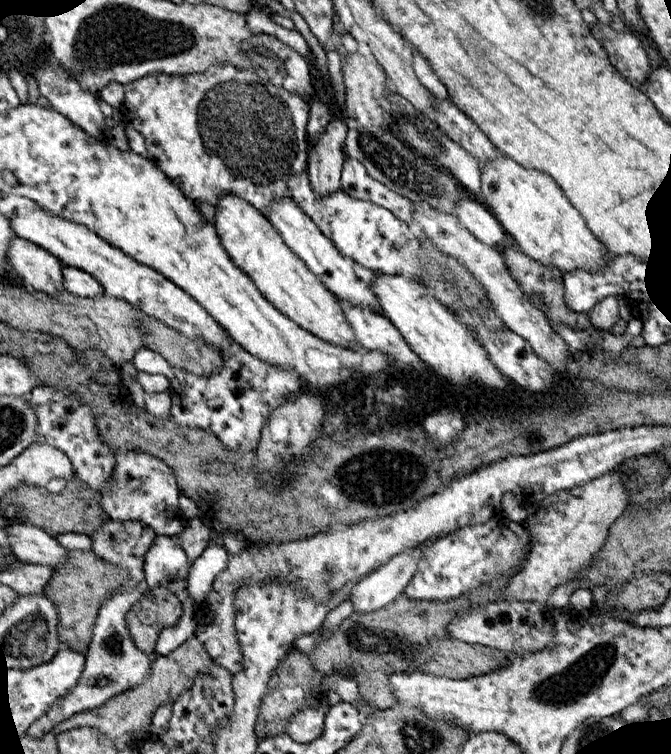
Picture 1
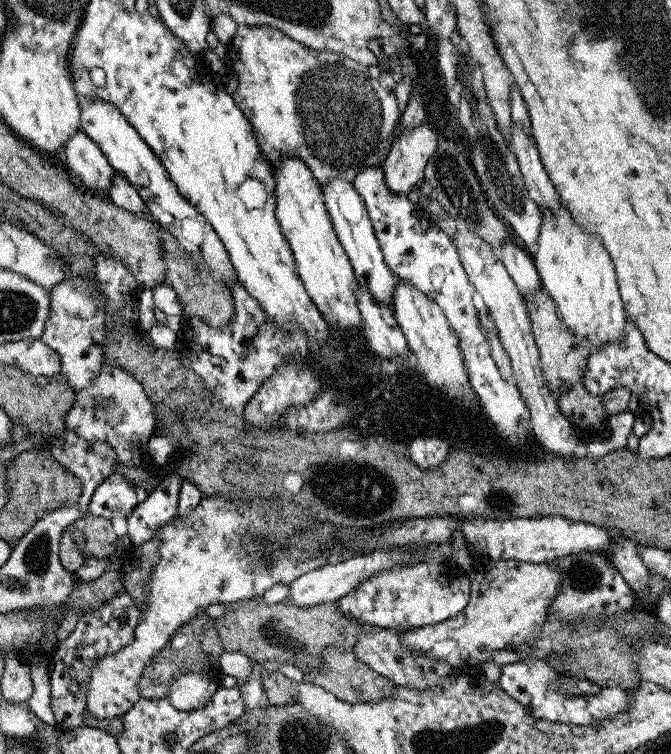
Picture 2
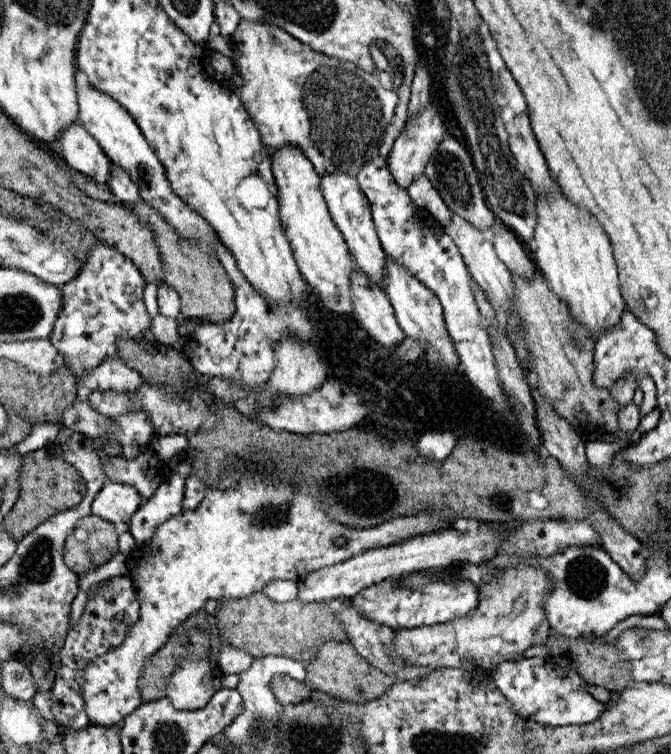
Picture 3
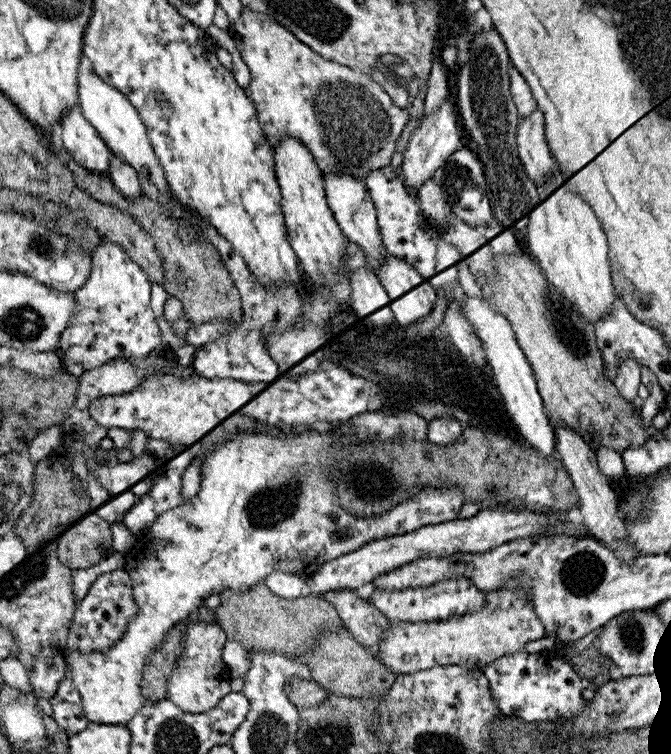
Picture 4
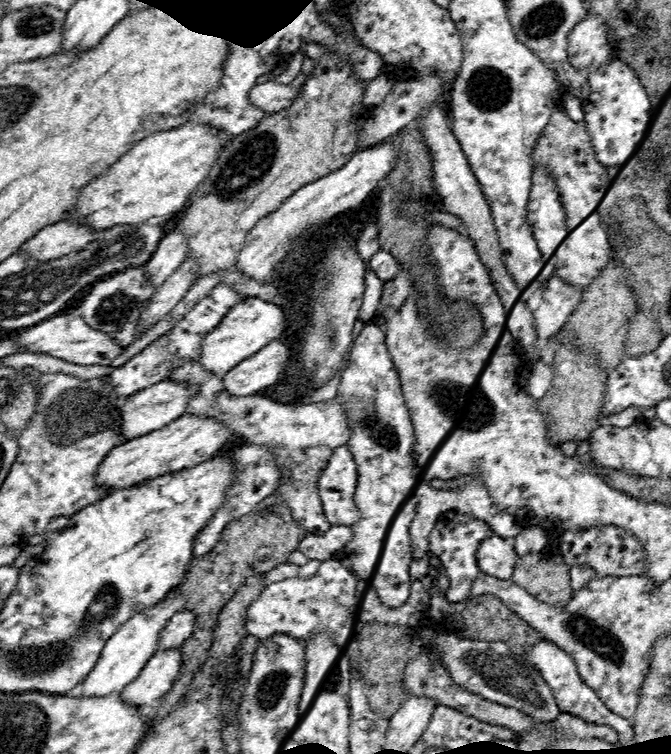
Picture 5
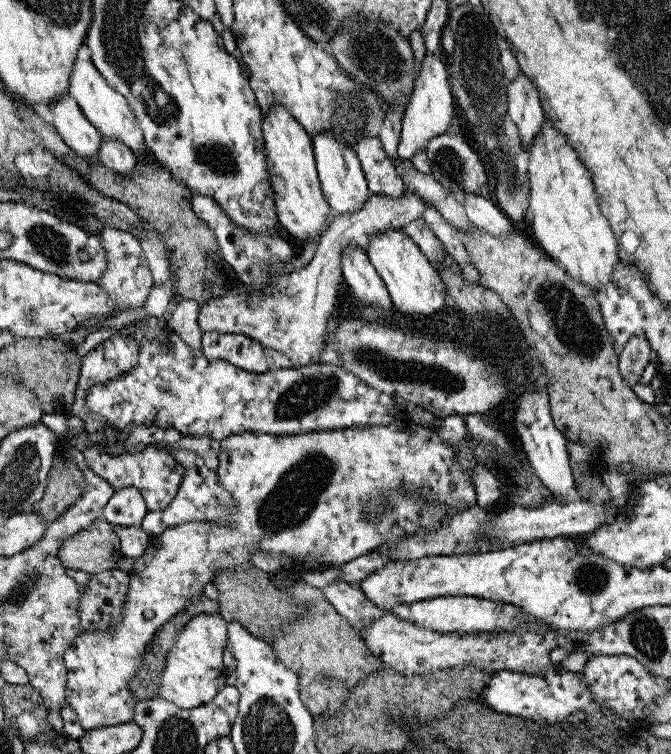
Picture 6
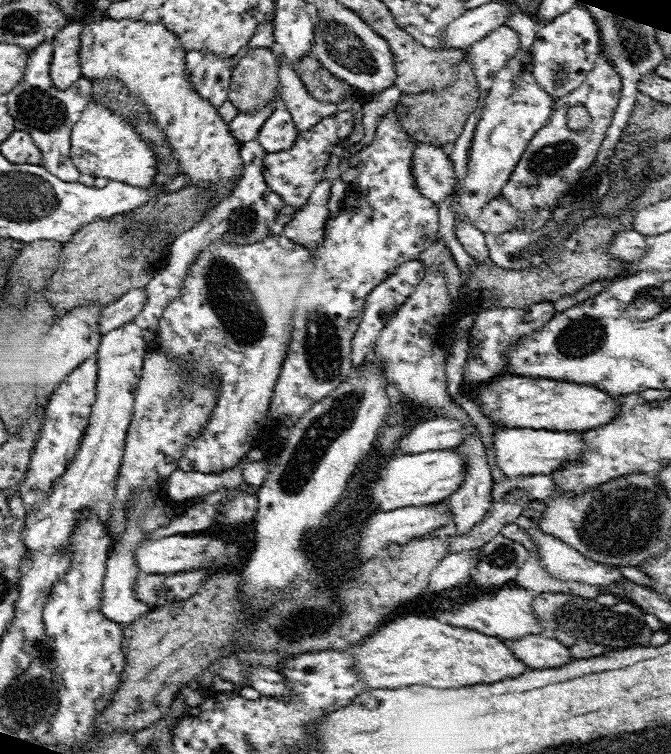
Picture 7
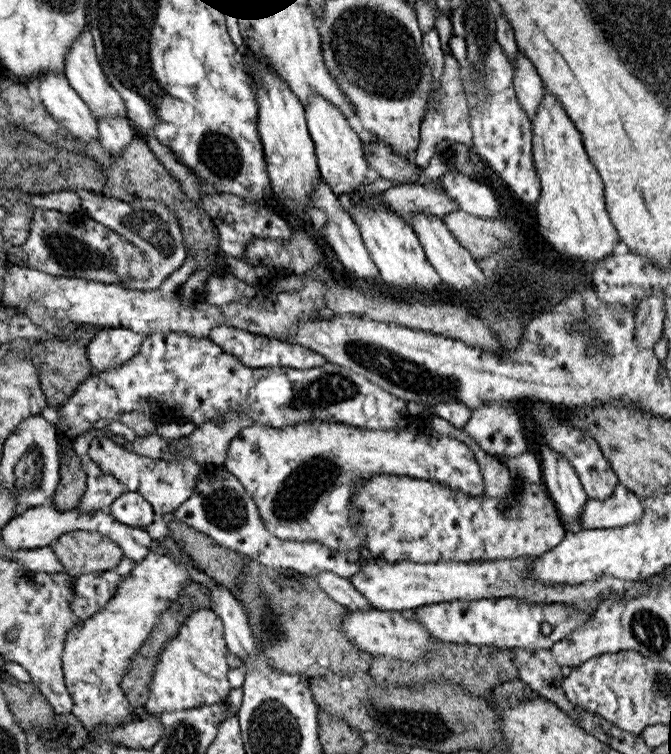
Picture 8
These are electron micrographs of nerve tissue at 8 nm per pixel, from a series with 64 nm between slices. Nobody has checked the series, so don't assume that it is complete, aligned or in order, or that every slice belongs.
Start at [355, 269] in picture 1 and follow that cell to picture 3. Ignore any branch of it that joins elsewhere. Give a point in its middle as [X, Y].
[351, 212]

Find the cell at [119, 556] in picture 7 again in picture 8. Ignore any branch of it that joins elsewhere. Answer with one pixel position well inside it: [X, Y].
[623, 509]

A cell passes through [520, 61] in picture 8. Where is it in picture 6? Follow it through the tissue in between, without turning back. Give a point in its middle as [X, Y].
[525, 110]

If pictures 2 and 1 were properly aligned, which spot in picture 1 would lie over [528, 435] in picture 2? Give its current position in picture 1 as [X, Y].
[536, 366]

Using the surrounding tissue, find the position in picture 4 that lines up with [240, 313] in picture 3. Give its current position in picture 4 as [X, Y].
[244, 323]

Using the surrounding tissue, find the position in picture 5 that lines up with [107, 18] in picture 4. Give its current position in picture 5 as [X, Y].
[35, 676]

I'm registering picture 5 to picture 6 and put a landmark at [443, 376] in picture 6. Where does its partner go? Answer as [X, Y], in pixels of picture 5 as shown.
[328, 283]

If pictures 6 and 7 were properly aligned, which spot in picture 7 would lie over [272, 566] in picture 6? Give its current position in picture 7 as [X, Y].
[174, 250]

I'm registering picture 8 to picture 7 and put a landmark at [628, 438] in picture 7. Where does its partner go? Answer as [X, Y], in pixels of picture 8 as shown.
[296, 74]

